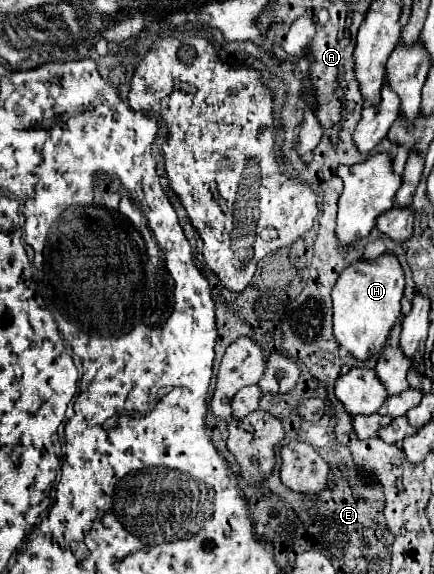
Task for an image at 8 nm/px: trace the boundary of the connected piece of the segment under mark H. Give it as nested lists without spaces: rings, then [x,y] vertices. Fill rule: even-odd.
[[[392,254],[378,256],[370,262],[354,262],[342,270],[334,290],[334,338],[340,348],[358,360],[382,352],[392,326],[400,320],[400,300],[404,294],[404,272]]]

